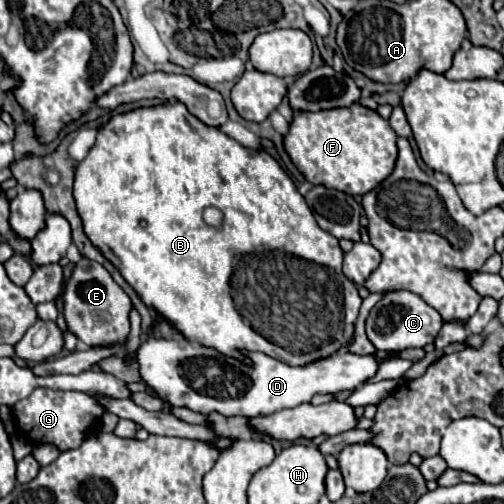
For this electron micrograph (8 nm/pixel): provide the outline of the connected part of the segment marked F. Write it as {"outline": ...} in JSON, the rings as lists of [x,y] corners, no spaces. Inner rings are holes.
{"outline":[[[355,102],[347,108],[295,112],[283,144],[297,170],[311,184],[323,184],[325,188],[347,192],[351,196],[363,196],[391,174],[397,158],[395,138],[397,136],[387,120],[375,110]]]}

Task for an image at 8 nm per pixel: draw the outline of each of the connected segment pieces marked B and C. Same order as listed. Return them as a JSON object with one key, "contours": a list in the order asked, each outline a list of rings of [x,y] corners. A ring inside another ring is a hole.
{"contours":[[[[183,102],[145,106],[125,114],[111,116],[109,122],[99,130],[97,142],[89,150],[87,158],[79,162],[75,168],[73,196],[75,196],[77,212],[83,222],[83,230],[91,240],[91,244],[95,244],[95,248],[99,248],[103,256],[121,272],[127,284],[141,296],[143,304],[147,308],[157,310],[159,316],[163,316],[165,320],[171,320],[171,324],[175,324],[175,328],[179,328],[179,332],[187,340],[199,342],[203,346],[211,346],[227,356],[239,356],[239,350],[245,348],[253,352],[263,352],[287,364],[307,364],[311,360],[319,360],[323,356],[329,356],[349,346],[353,338],[353,322],[359,314],[361,298],[357,294],[355,284],[351,284],[351,280],[347,280],[341,272],[343,252],[339,248],[339,240],[319,228],[319,224],[311,216],[311,210],[305,204],[305,198],[297,192],[293,180],[283,172],[283,168],[277,164],[275,158],[271,158],[263,150],[243,148],[225,132],[221,132],[221,128],[203,124],[199,118],[195,118],[187,110]],[[207,206],[215,206],[223,212],[221,228],[213,228],[205,224],[203,210]],[[141,220],[145,220],[147,224],[141,226],[139,224]]],[[[395,290],[389,292],[375,308],[371,310],[367,318],[367,338],[373,342],[377,350],[383,352],[395,352],[395,350],[405,350],[405,348],[423,348],[427,344],[433,344],[437,332],[443,326],[443,318],[435,308],[423,302],[423,298],[415,296],[413,292],[407,290]]]]}

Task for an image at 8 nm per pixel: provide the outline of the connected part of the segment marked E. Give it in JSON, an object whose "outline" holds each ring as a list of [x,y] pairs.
{"outline":[[[81,258],[63,286],[63,316],[71,334],[75,334],[87,346],[115,344],[129,336],[129,312],[133,308],[131,298],[111,278],[111,274],[93,260]]]}

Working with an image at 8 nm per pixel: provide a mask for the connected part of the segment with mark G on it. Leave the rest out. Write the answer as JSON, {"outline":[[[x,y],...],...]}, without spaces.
{"outline":[[[39,388],[39,392],[33,392],[31,396],[27,396],[27,400],[19,400],[19,404],[15,404],[11,410],[29,442],[55,444],[59,450],[77,448],[87,436],[87,430],[95,428],[101,414],[105,412],[89,394],[49,388]]]}

